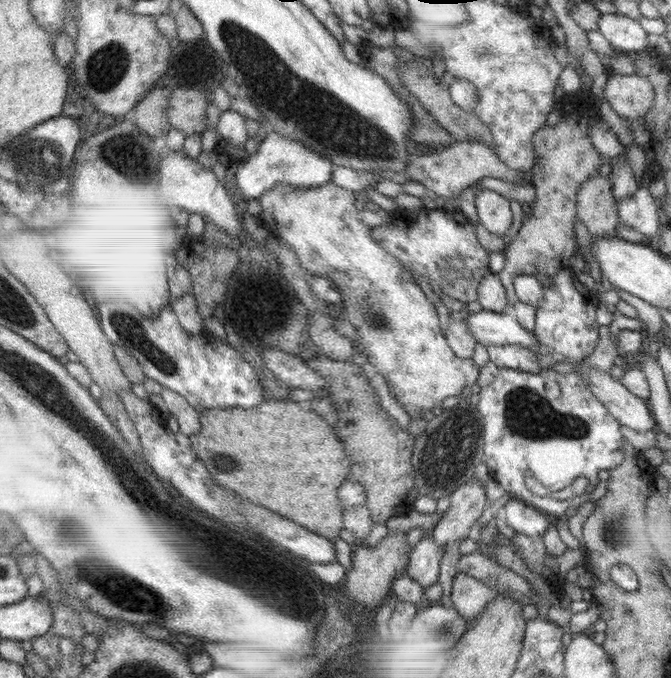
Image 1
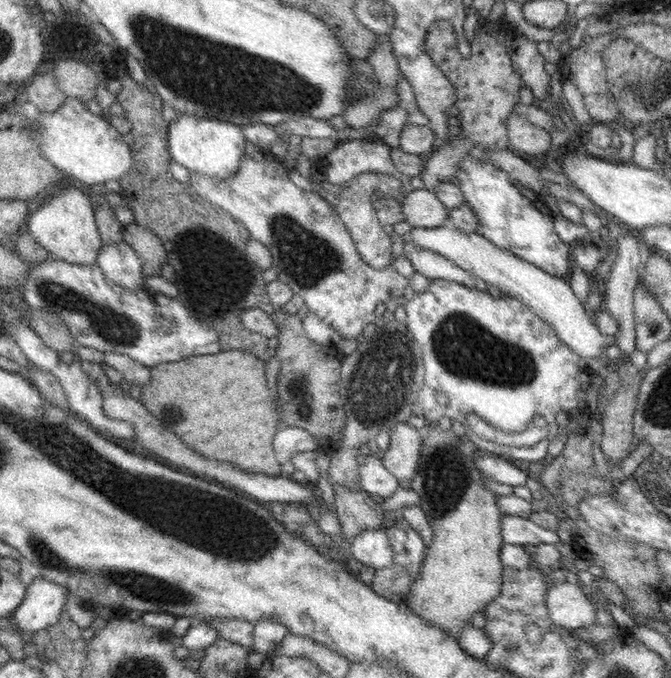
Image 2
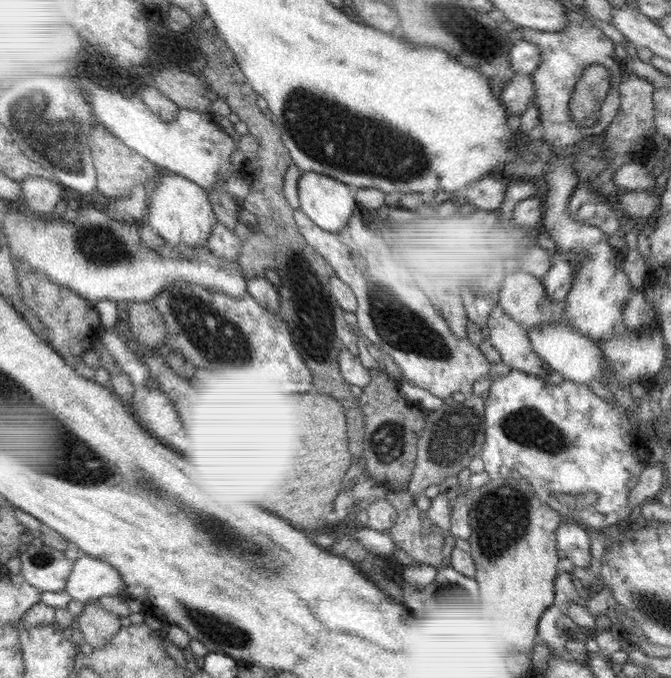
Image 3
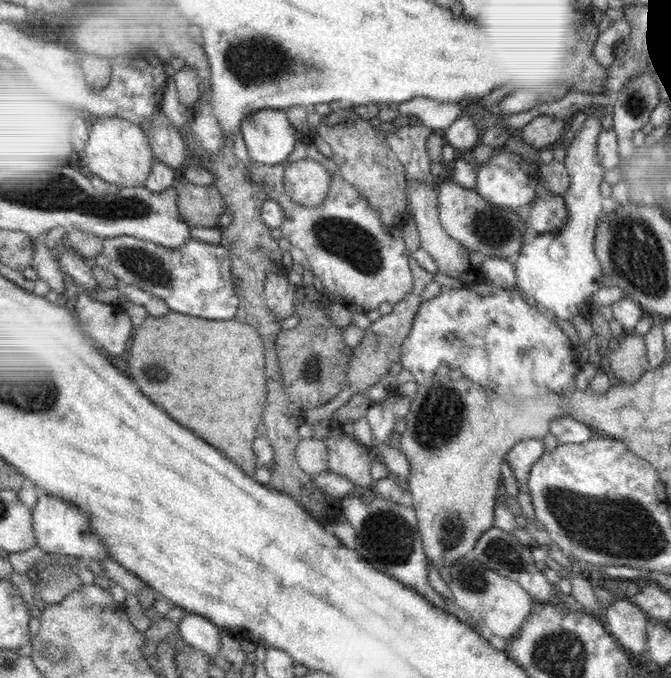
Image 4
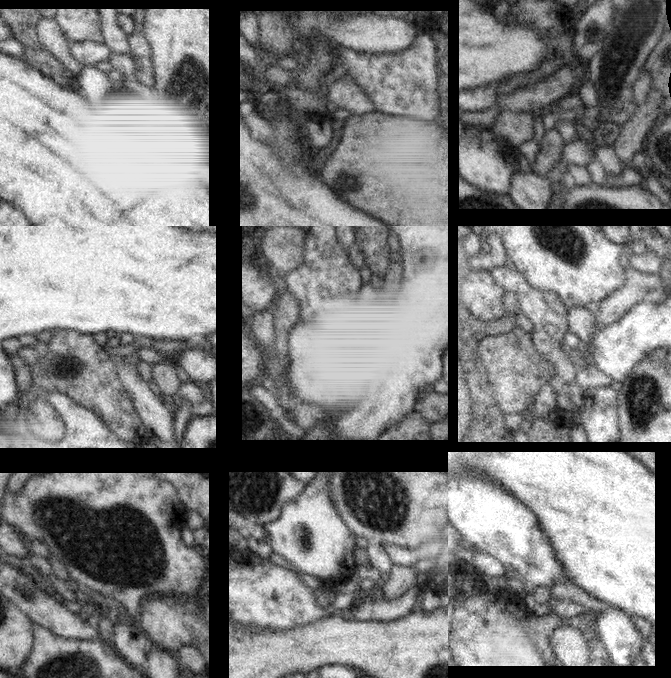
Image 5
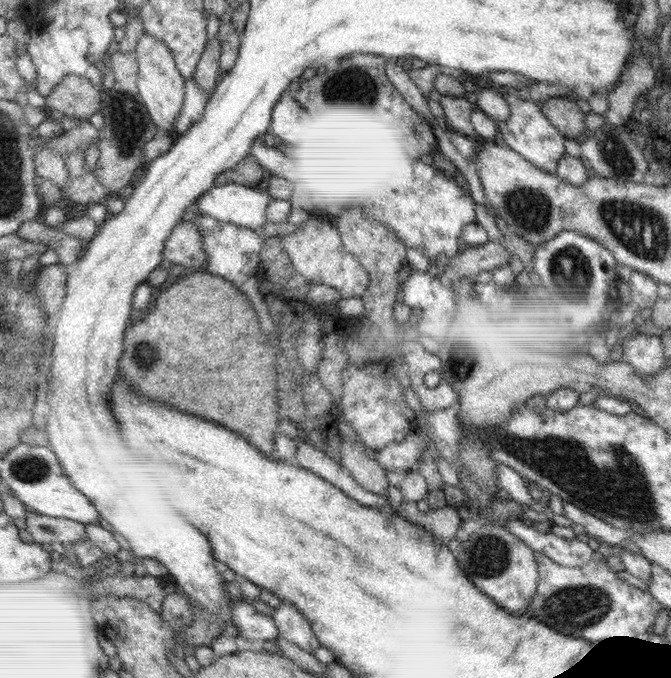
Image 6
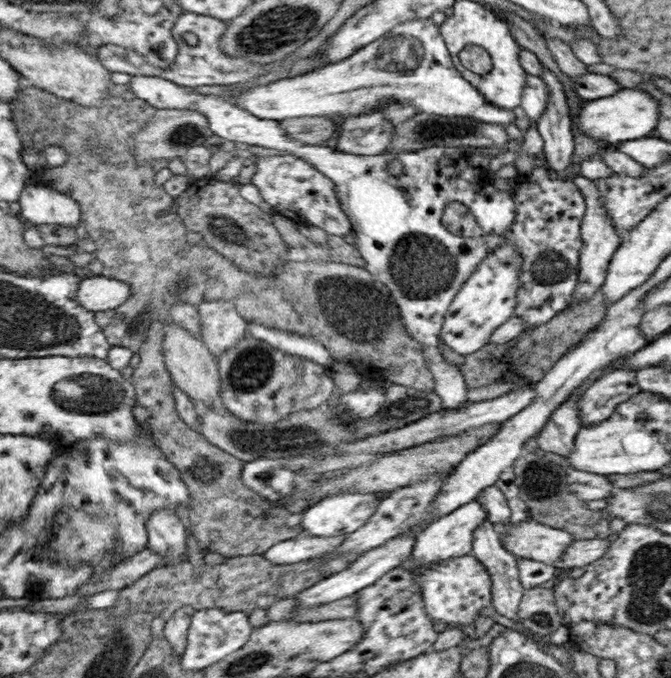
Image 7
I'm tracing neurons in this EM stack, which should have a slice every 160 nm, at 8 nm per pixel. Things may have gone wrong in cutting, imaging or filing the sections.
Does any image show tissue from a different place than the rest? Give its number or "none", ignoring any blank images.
7

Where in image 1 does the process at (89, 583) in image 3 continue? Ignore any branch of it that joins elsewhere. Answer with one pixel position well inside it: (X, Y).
(32, 618)

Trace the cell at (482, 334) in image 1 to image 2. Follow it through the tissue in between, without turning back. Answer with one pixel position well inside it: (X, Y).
(547, 297)

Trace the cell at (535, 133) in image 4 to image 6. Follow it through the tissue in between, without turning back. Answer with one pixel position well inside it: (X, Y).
(563, 112)

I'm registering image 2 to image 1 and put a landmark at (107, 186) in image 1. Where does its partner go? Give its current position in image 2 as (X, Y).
(17, 160)

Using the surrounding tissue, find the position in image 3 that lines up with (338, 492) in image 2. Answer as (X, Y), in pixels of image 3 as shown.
(396, 535)

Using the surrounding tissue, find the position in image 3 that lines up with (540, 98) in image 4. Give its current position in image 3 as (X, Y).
(625, 178)

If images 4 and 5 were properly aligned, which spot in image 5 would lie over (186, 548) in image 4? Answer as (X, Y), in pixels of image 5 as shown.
(592, 540)

